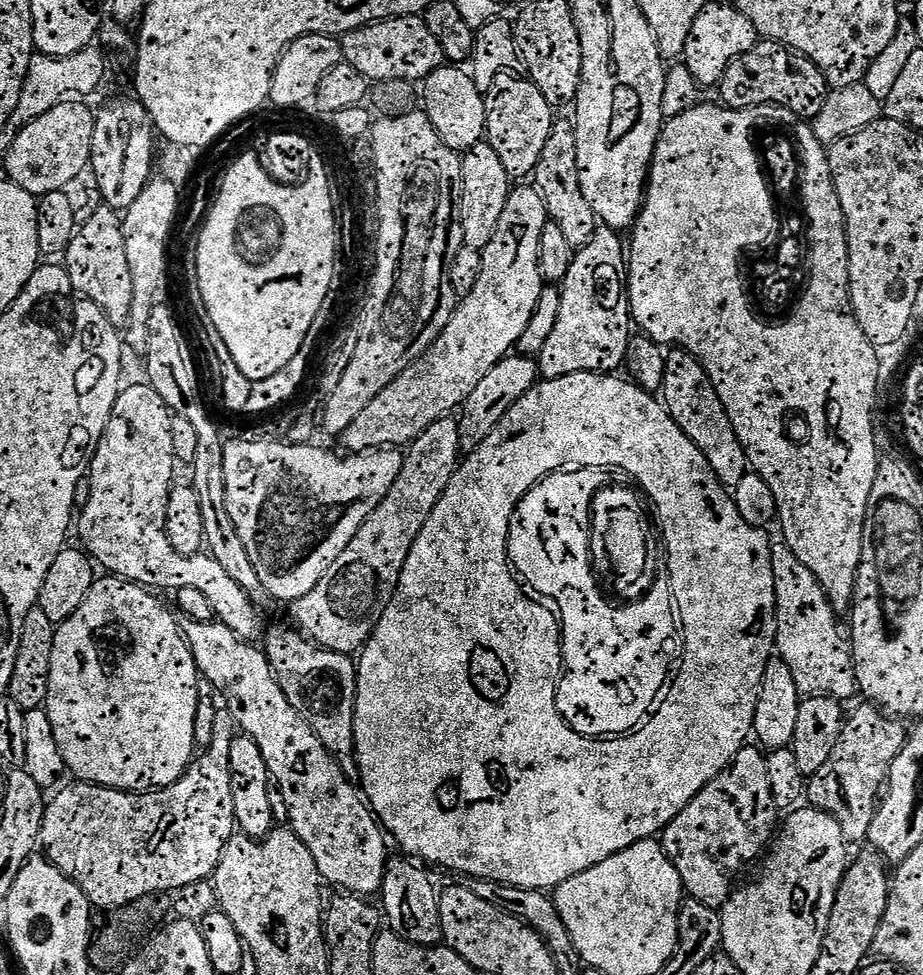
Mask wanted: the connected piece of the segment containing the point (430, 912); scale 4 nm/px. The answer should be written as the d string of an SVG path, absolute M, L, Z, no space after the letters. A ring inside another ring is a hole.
M393 859L384 871L382 897L384 896L384 908L388 911L387 927L411 944L439 945L443 941L444 931L438 888L432 885L432 880L423 872L423 867L417 866L411 859L399 859Z

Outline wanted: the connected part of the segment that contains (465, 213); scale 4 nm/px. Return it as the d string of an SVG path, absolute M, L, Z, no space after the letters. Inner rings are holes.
M486 142L476 144L463 153L460 165L462 166L464 186L458 192L460 195L459 231L464 239L464 248L467 251L480 254L490 242L490 238L494 238L494 230L498 230L502 210L506 210L510 191L510 177L506 166L502 166L502 158L498 158L498 154L494 154L494 150Z

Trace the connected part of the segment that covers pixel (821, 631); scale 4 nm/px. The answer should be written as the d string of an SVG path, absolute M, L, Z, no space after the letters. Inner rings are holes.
M780 542L772 548L772 569L776 587L776 647L796 682L803 697L826 696L832 699L844 697L854 690L853 658L849 641L840 637L836 625L837 615L832 611L820 583L788 545Z

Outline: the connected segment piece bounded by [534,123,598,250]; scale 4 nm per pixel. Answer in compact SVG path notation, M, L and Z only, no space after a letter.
M557 123L553 127L546 142L546 150L542 150L540 164L536 167L534 184L544 200L549 221L556 224L558 230L562 230L566 242L570 242L574 250L586 247L594 238L598 221L590 202L586 202L586 194L582 194L582 186L578 182L578 146L571 123Z

